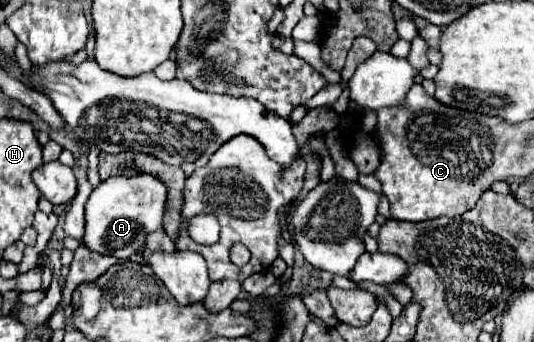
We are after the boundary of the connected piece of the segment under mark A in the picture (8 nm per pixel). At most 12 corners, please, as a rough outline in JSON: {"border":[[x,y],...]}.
{"border":[[114,176],[84,208],[82,244],[136,254],[162,228],[166,186]]}

